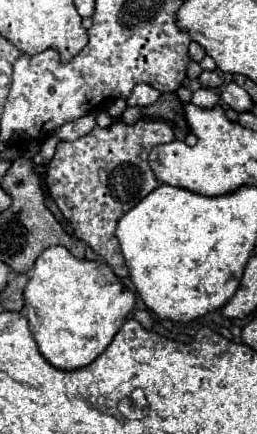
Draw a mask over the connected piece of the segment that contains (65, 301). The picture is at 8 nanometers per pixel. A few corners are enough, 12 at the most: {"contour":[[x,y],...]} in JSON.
{"contour":[[41,252],[25,316],[61,370],[91,364],[135,308],[109,264]]}

